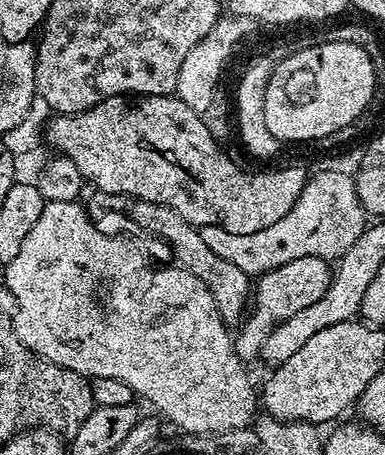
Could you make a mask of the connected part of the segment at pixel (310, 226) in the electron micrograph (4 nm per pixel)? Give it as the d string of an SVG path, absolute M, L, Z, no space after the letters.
M317 172L306 179L295 206L291 206L288 214L279 218L275 226L267 226L267 230L255 234L231 234L219 226L203 226L199 231L203 242L207 242L219 258L235 262L235 266L244 272L260 274L275 270L295 258L318 256L336 262L355 246L366 227L367 213L359 200L356 179L345 172Z

